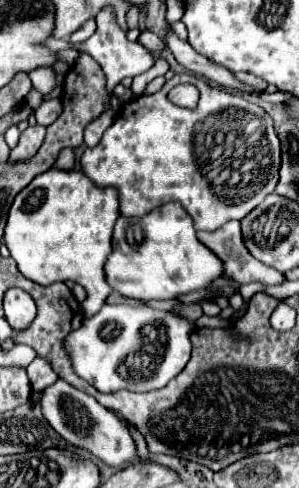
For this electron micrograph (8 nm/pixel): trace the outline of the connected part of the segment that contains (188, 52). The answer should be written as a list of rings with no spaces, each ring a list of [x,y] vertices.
[[[167,27],[165,31],[165,41],[167,41],[167,47],[171,49],[171,53],[175,55],[175,59],[179,61],[179,65],[183,65],[185,69],[189,69],[191,73],[199,75],[199,77],[205,77],[209,81],[215,81],[217,85],[223,85],[223,87],[229,87],[229,89],[243,89],[243,91],[249,91],[249,93],[259,93],[251,87],[245,87],[243,83],[239,83],[231,71],[227,71],[225,67],[213,63],[211,59],[199,55],[187,41],[179,39],[171,27]]]

